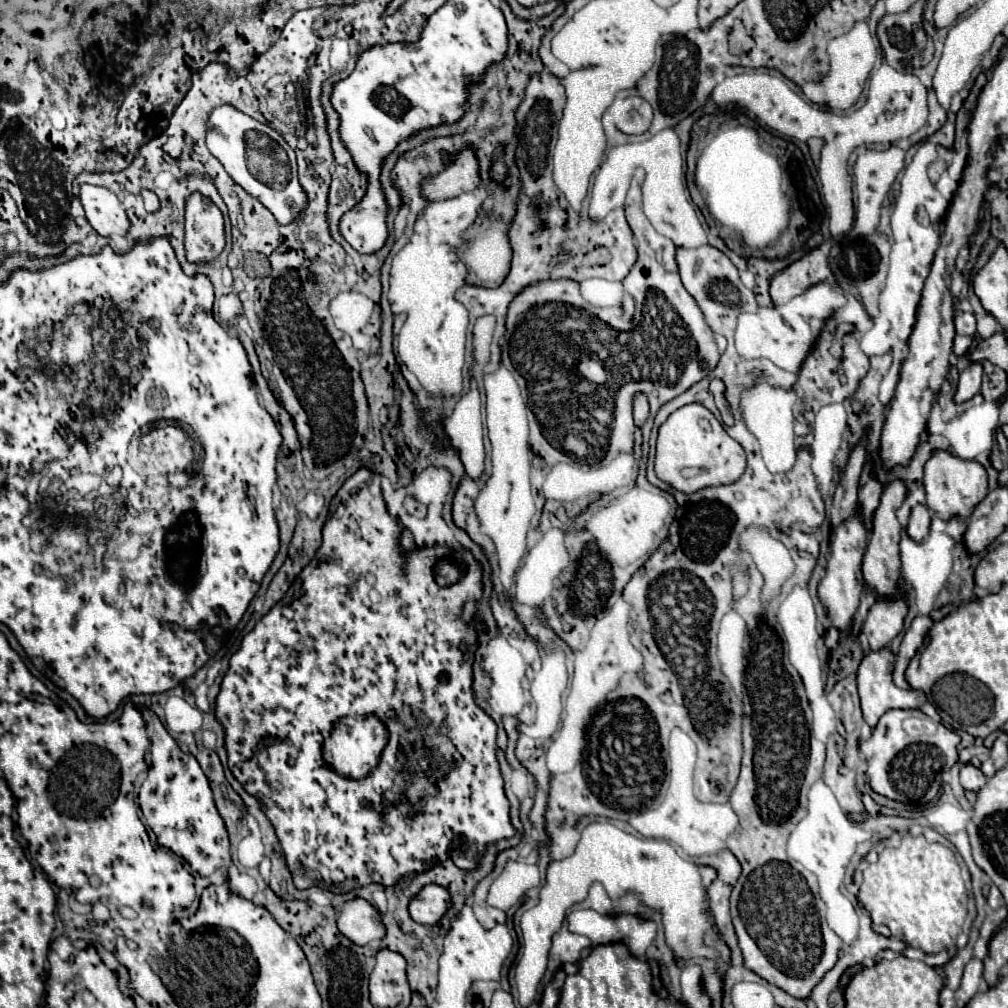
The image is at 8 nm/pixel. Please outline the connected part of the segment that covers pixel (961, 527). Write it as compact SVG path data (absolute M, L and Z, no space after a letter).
M951 518L951 520L947 522L947 534L949 534L949 536L953 536L957 542L961 542L963 532L965 532L965 524L967 524L967 520Z

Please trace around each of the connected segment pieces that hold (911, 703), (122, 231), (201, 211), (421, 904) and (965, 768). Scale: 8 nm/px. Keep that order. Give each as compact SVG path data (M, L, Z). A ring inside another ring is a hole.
M883 648L883 652L867 652L859 672L857 672L857 686L859 686L859 698L861 698L861 710L863 710L863 718L869 724L869 728L875 728L875 724L879 722L879 718L891 710L891 708L901 708L901 710L911 710L911 708L921 708L925 702L925 694L923 692L911 692L911 690L901 690L893 684L891 680L891 672L893 672L893 662L895 656L891 650Z
M83 184L81 186L81 204L85 208L89 224L95 228L95 232L103 238L111 236L125 236L131 222L119 202L119 198L101 186Z
M199 194L187 198L185 208L185 254L187 262L213 262L225 246L223 216L215 204Z
M429 884L427 888L423 888L419 896L421 898L411 900L409 904L409 914L419 924L435 926L443 918L443 914L451 908L449 892L437 884Z
M963 764L961 766L961 786L965 790L971 790L971 792L979 792L983 786L985 786L985 776L979 772L979 768L971 766L971 764Z

